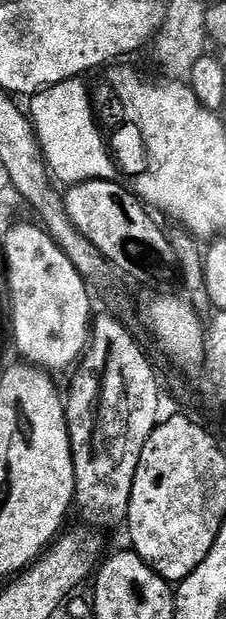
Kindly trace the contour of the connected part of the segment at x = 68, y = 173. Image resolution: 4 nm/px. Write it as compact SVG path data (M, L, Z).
M79 77L52 86L30 98L30 121L40 142L40 150L51 177L57 183L98 182L117 177L113 155L106 145L106 138L100 135L96 122L92 119L92 102L88 90Z

